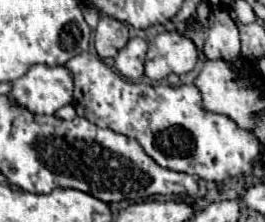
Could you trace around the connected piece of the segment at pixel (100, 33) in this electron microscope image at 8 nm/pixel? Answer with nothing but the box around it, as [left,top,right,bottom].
[94,18,128,58]

